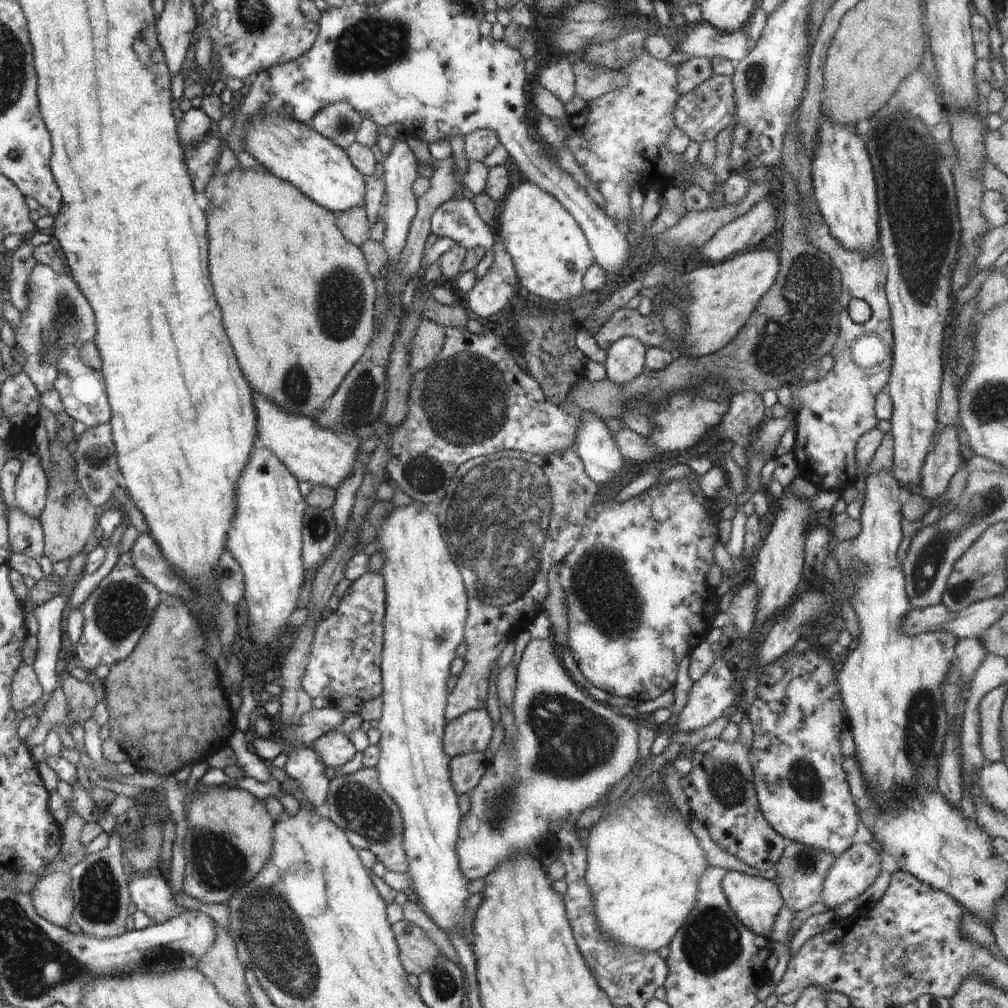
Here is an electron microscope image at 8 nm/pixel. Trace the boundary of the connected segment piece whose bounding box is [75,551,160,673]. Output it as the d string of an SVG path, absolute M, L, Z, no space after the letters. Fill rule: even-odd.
M128 551L85 601L83 633L75 651L82 668L92 673L100 664L120 663L133 653L160 602L160 591L138 572Z

